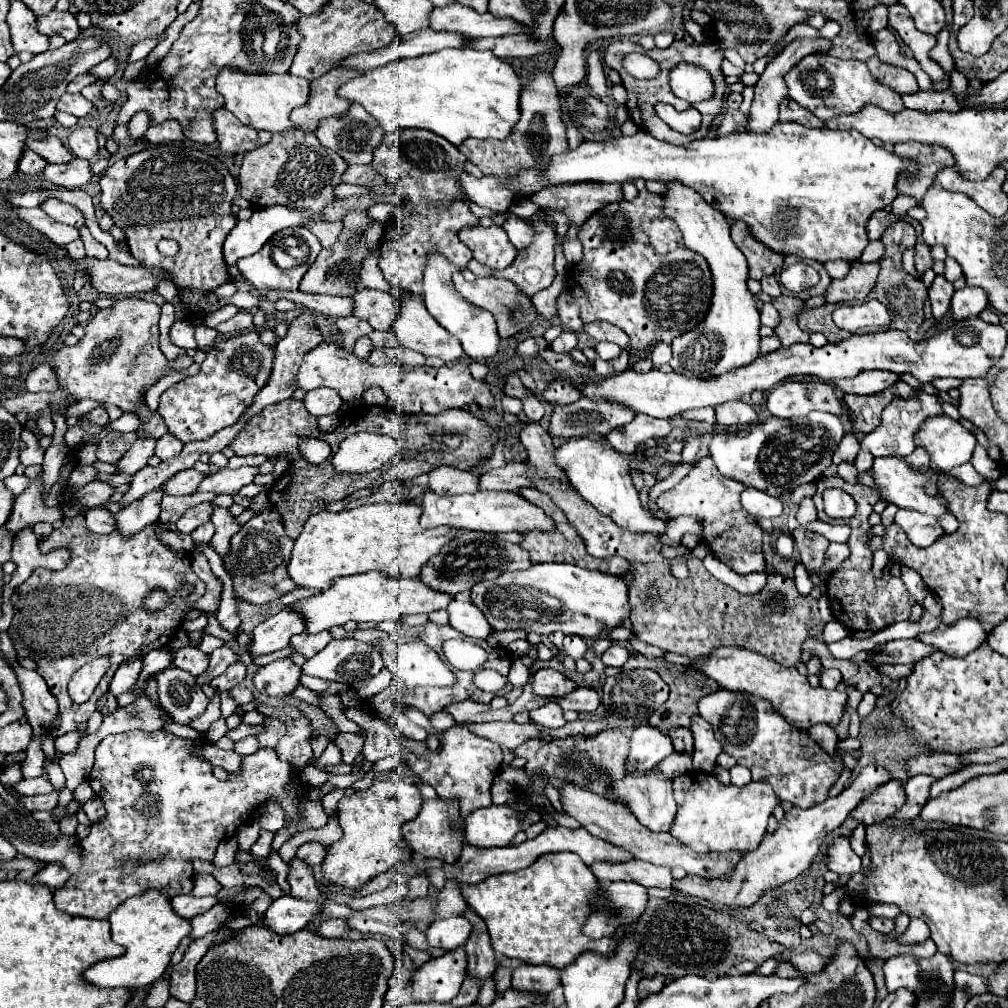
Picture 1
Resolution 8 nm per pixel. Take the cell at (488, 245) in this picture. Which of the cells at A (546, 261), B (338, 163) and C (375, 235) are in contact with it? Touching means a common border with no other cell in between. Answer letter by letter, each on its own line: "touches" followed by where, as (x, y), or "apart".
A: touches (508, 264)
B: apart
C: apart

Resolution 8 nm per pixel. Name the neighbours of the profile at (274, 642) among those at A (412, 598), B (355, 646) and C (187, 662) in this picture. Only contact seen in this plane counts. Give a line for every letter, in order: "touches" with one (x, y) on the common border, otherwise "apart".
A: touches (300, 615)
B: apart
C: apart

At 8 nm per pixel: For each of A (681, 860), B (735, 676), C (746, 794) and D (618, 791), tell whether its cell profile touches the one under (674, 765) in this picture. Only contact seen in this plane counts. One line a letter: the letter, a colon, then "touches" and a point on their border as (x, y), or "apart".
A: apart
B: apart
C: touches (682, 773)
D: touches (663, 774)

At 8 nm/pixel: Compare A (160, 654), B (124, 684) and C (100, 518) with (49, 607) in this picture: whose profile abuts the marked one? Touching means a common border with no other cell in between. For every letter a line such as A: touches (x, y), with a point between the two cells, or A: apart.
A: touches (154, 649)
B: touches (119, 666)
C: touches (95, 532)

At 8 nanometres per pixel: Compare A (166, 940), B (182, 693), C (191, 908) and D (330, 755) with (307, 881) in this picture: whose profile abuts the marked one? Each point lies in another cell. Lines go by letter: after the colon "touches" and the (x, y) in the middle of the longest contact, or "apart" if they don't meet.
A: apart
B: apart
C: apart
D: apart

